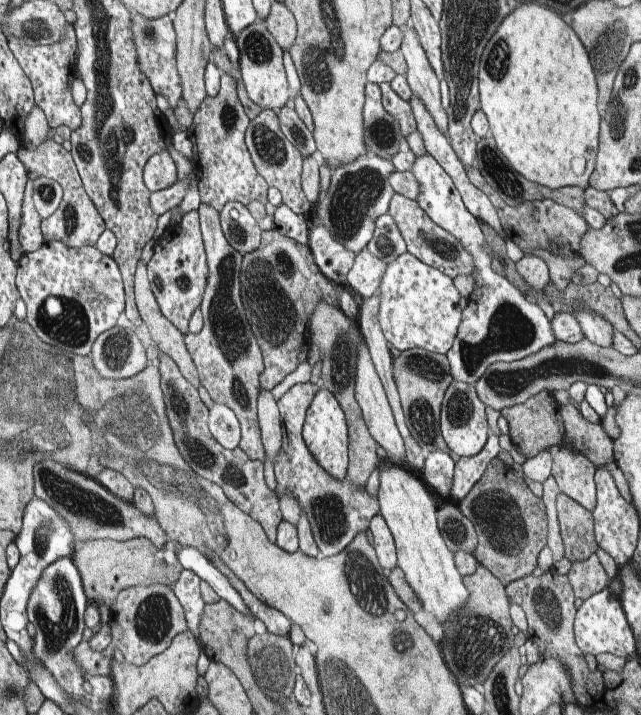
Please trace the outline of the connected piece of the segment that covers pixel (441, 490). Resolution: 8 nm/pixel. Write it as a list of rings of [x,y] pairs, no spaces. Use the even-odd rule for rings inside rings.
[[[432,450],[426,455],[424,468],[419,473],[443,502],[451,498],[454,471],[455,463],[448,452]]]

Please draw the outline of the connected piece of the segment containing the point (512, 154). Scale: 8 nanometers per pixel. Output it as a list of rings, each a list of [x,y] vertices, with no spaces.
[[[524,1],[501,22],[481,54],[478,68],[480,109],[487,116],[490,133],[508,162],[537,187],[580,186],[586,189],[597,164],[600,114],[596,108],[593,64],[584,45],[577,32],[556,11],[539,2]]]

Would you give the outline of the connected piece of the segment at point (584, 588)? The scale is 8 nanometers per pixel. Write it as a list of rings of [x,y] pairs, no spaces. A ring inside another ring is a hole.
[[[596,553],[586,560],[573,562],[567,577],[570,586],[574,587],[574,594],[578,595],[580,602],[588,600],[598,592],[602,592],[610,583],[608,574],[604,572]]]

